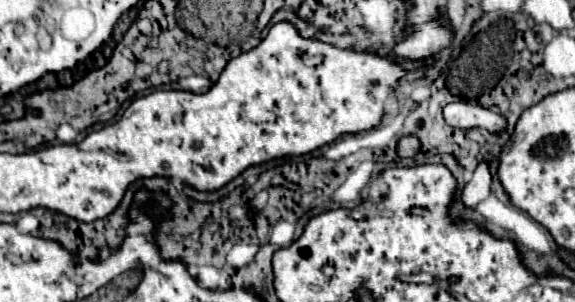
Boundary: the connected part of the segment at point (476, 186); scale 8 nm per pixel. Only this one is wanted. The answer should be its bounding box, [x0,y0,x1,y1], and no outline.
[462,172,492,206]

